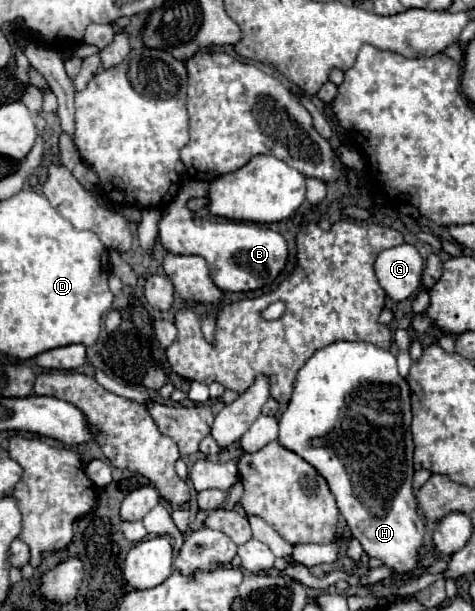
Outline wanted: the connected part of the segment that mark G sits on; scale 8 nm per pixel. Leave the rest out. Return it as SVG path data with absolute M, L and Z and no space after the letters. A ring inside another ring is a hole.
M406 242L376 256L376 278L394 302L406 300L418 290L422 270L424 258L416 246Z

